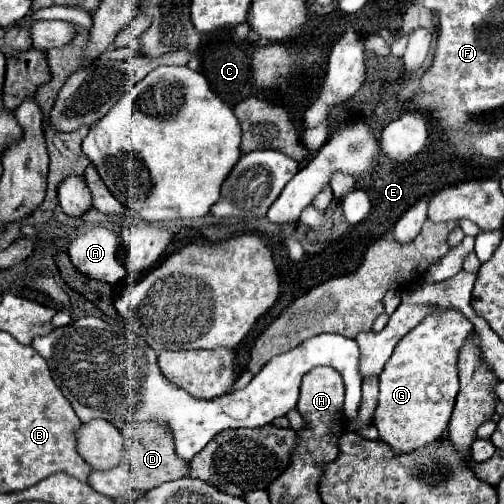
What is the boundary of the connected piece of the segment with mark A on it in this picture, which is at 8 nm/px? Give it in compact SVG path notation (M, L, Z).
M92 228L70 242L68 256L78 272L88 278L116 284L126 276L116 258L120 236L108 228Z

